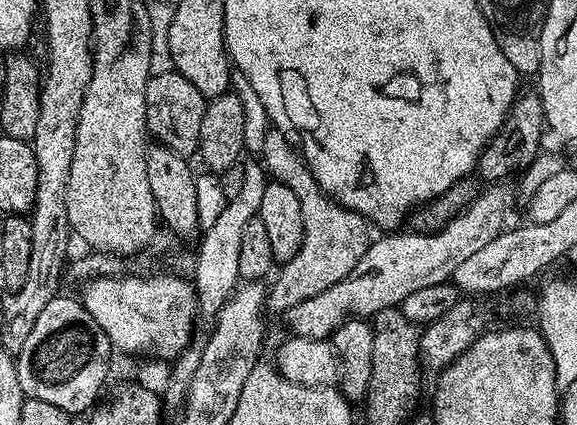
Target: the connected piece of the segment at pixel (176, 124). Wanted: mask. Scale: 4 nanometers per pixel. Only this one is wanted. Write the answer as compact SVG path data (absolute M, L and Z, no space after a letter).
M168 71L158 75L150 74L147 81L147 121L145 122L148 134L153 135L160 146L171 149L175 153L186 157L198 154L201 145L201 130L203 129L203 113L207 100L187 77L178 71Z

